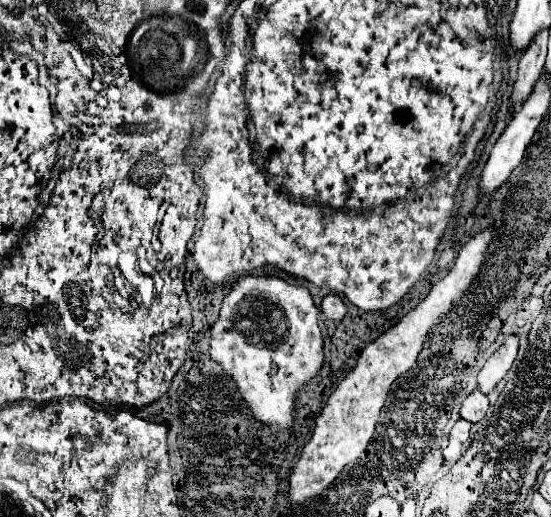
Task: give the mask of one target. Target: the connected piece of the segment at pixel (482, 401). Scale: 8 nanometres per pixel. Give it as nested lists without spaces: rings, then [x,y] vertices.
[[[473,391],[465,401],[463,401],[463,407],[461,407],[461,417],[471,421],[471,423],[477,423],[485,417],[487,413],[487,407],[489,407],[489,399],[487,395],[483,395],[481,391]]]

